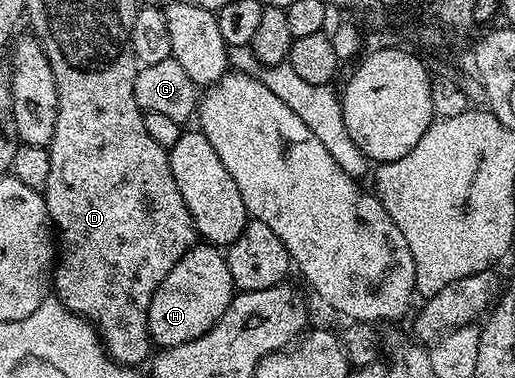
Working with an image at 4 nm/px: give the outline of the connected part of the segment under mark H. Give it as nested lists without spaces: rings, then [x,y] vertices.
[[[213,244],[191,246],[189,252],[172,268],[172,272],[168,272],[168,276],[164,276],[164,280],[152,296],[152,304],[148,308],[148,324],[146,325],[150,329],[151,343],[155,347],[165,348],[184,344],[188,340],[196,340],[200,336],[204,336],[222,319],[224,312],[230,309],[230,301],[235,296],[236,287],[232,280],[232,272],[228,272],[225,253]]]

